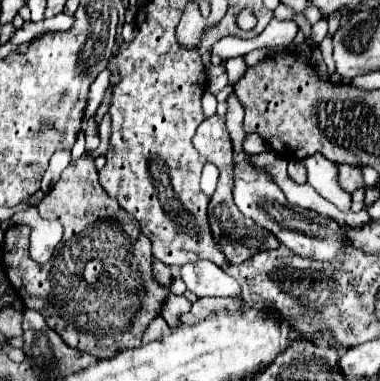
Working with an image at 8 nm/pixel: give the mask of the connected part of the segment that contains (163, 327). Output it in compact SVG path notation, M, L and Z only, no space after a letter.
M158 316L158 318L154 318L154 322L150 322L150 328L146 328L146 334L142 336L142 344L150 344L162 336L168 336L170 332L172 332L170 326L164 322L162 316Z

